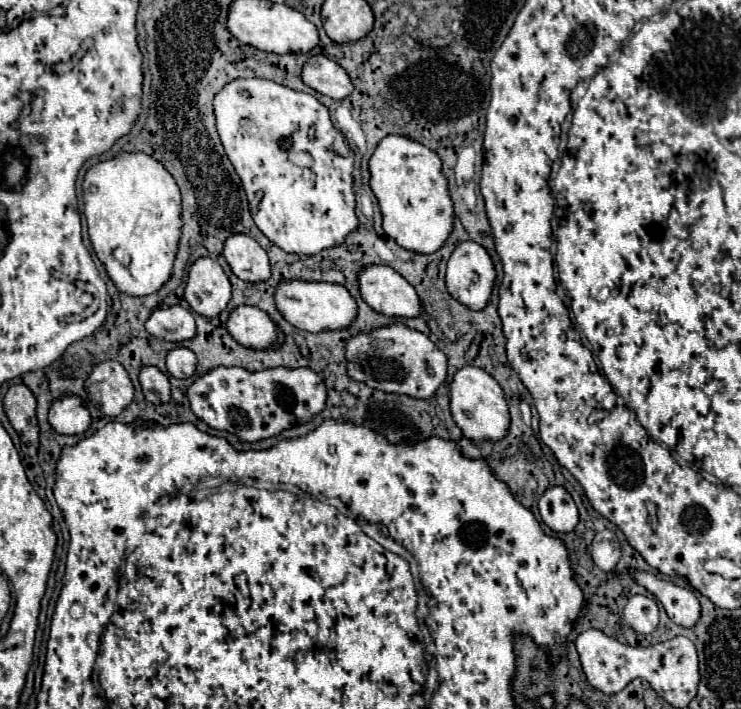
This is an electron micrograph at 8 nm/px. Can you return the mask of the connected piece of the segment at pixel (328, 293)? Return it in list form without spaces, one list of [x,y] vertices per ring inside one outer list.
[[[283,282],[279,284],[275,292],[277,308],[283,312],[283,316],[299,330],[307,332],[323,332],[323,330],[345,330],[349,328],[357,318],[357,302],[347,292],[345,286],[329,284],[329,282]]]

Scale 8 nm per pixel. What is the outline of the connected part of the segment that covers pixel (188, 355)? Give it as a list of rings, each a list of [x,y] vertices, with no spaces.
[[[175,348],[167,354],[167,370],[175,378],[191,378],[195,374],[195,354],[187,348]]]

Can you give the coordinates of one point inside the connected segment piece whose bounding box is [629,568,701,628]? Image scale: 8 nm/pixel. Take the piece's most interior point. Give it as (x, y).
(683, 608)

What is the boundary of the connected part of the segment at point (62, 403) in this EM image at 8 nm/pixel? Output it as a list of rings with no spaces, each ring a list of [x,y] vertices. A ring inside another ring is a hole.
[[[65,396],[53,402],[49,424],[59,434],[83,434],[91,426],[91,414],[79,396]]]

